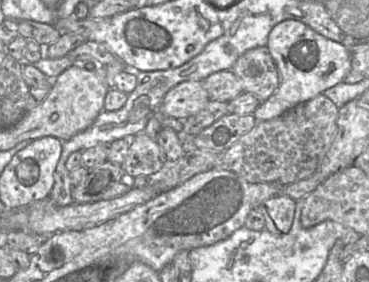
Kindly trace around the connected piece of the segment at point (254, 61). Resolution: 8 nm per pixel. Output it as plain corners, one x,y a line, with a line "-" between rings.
267,46
255,47
242,54
232,69
244,92
266,101
280,84
280,73

